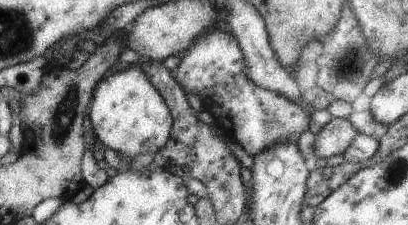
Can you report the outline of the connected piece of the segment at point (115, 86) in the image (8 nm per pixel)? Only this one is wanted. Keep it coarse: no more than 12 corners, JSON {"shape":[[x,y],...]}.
{"shape":[[141,62],[96,83],[96,140],[124,156],[160,151],[170,107]]}

